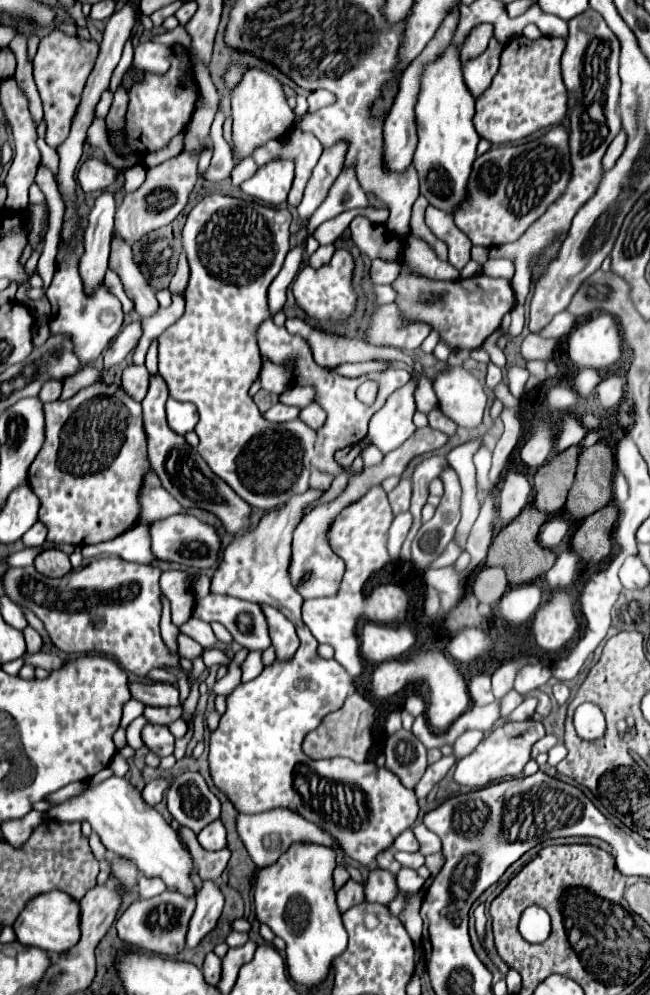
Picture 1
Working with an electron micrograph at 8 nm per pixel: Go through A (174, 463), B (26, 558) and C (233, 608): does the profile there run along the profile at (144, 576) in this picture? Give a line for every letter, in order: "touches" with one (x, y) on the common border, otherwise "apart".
A: apart
B: touches (21, 567)
C: apart

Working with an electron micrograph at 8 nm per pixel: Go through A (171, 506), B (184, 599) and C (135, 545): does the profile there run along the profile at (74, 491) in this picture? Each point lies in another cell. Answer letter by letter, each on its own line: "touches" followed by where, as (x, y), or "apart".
A: touches (139, 496)
B: apart
C: touches (112, 538)

